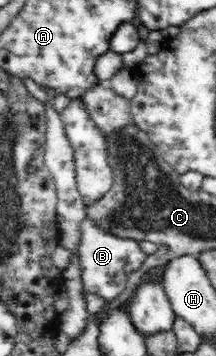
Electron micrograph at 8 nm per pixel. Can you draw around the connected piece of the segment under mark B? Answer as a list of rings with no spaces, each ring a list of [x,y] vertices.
[[[86,217],[80,222],[79,246],[75,249],[78,265],[86,293],[100,295],[107,302],[115,299],[125,289],[127,276],[137,271],[148,257],[134,239],[120,238],[97,226],[95,221]]]

